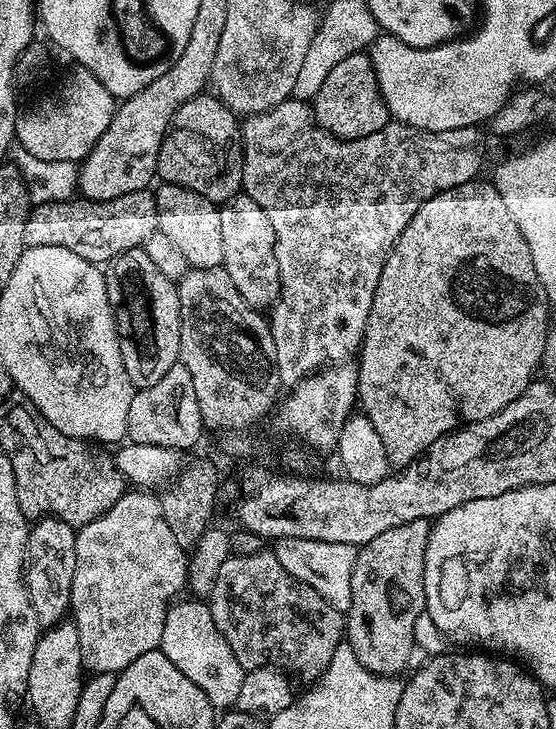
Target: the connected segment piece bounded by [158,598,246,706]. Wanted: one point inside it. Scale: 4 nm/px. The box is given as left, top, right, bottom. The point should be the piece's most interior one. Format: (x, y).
(190, 641)

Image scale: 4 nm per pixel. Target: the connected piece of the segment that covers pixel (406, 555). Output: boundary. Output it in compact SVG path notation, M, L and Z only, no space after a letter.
M402 522L400 526L378 534L378 538L374 538L357 551L356 565L348 587L350 603L346 609L346 643L354 650L354 658L358 658L358 662L375 676L395 677L403 673L400 660L404 660L404 652L413 652L408 648L408 600L412 600L412 596L420 592L420 584L416 584L416 580L420 580L420 548L426 550L428 534L429 532L416 532L416 524L413 522Z

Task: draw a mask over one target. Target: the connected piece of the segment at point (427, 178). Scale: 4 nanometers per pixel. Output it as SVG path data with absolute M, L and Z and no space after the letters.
M289 98L283 100L278 106L274 106L265 112L257 112L255 116L247 117L242 124L242 144L244 140L244 157L238 161L240 170L240 182L242 192L247 199L254 201L262 210L266 212L266 218L270 218L270 226L274 226L276 235L276 257L278 258L278 272L280 274L280 298L276 301L272 312L272 336L270 335L270 348L274 353L276 361L276 374L281 381L289 380L289 385L295 386L307 376L314 372L319 372L348 344L348 339L352 336L352 327L357 324L362 316L362 308L352 304L348 296L344 296L348 284L344 279L352 280L360 272L360 264L367 260L372 260L376 256L376 251L380 248L380 243L384 239L389 239L388 231L399 230L404 227L406 217L415 212L423 200L428 200L434 194L445 192L450 188L457 188L466 182L477 179L481 175L480 167L484 164L484 136L480 133L479 127L475 128L455 128L454 130L422 130L409 124L399 122L389 122L382 130L370 134L366 138L357 140L342 140L339 136L334 136L325 128L314 122L313 113L309 105L303 100Z

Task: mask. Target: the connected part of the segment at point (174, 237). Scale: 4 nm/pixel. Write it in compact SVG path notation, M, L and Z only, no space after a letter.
M161 183L159 187L160 189L155 189L154 192L156 212L160 215L158 231L166 234L166 238L170 238L170 242L174 242L174 246L178 246L178 250L182 250L182 255L186 257L186 262L192 268L219 269L224 262L220 208L213 201L209 200L208 197L200 196L197 192L191 192L177 184Z

